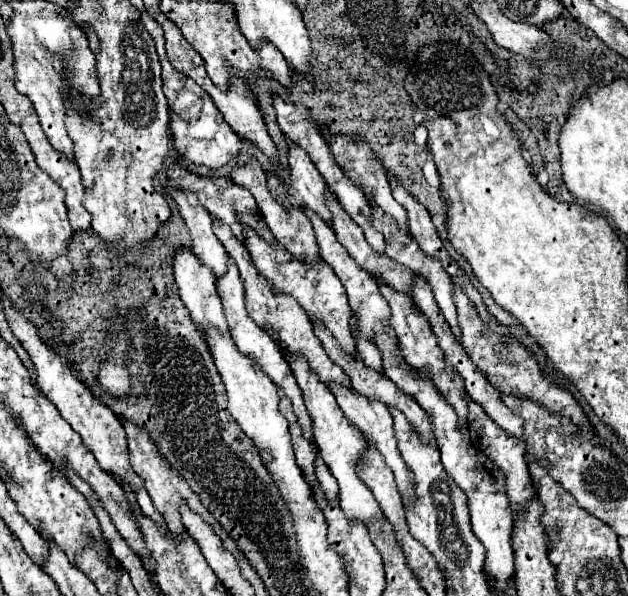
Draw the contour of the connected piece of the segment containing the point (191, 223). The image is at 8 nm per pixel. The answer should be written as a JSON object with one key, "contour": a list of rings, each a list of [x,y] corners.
{"contour":[[[166,183],[174,201],[178,203],[178,211],[184,219],[184,223],[190,229],[192,241],[194,241],[194,255],[212,269],[214,277],[220,279],[224,277],[224,273],[228,271],[228,253],[224,251],[224,247],[220,245],[220,241],[214,235],[212,229],[212,217],[208,213],[204,213],[204,209],[200,209],[200,205],[196,205],[196,199],[192,197],[192,193],[178,193],[172,183]]]}

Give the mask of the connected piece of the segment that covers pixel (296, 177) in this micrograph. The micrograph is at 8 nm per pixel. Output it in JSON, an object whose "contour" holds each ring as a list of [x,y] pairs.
{"contour":[[[290,145],[288,163],[290,163],[290,171],[292,171],[288,195],[300,197],[306,209],[314,211],[320,219],[324,219],[324,223],[328,227],[332,227],[332,211],[330,211],[328,199],[326,199],[326,185],[318,173],[318,169],[312,165],[310,157],[302,149],[296,149],[296,145]]]}

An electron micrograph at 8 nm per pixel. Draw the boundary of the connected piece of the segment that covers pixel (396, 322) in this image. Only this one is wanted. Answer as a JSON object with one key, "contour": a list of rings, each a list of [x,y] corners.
{"contour":[[[380,285],[380,291],[390,305],[392,327],[396,329],[396,333],[400,333],[400,343],[404,345],[404,357],[406,357],[408,365],[418,373],[420,379],[430,379],[434,383],[434,387],[438,389],[438,393],[448,401],[448,405],[452,405],[452,409],[458,415],[458,429],[462,431],[464,439],[470,441],[468,395],[464,393],[464,381],[460,381],[460,377],[456,377],[456,369],[452,369],[452,365],[448,365],[444,361],[444,355],[440,353],[440,347],[436,345],[436,337],[432,333],[430,323],[428,323],[428,329],[424,329],[424,325],[420,325],[420,317],[416,317],[416,313],[412,313],[412,309],[408,309],[408,297],[400,297],[400,293],[392,293],[392,289],[384,289],[384,285]]]}

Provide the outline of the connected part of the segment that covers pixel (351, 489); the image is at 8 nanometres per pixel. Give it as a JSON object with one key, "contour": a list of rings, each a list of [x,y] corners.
{"contour":[[[288,361],[292,367],[292,373],[302,389],[304,395],[304,405],[314,421],[314,437],[316,437],[316,445],[320,445],[322,457],[328,465],[328,469],[332,471],[332,475],[336,477],[338,485],[340,485],[340,507],[346,515],[346,519],[350,521],[350,525],[364,525],[368,527],[370,521],[376,517],[380,519],[382,507],[378,505],[374,493],[366,487],[366,483],[360,479],[358,475],[358,463],[366,453],[366,443],[364,437],[360,437],[360,433],[356,433],[356,429],[352,429],[350,421],[344,417],[342,409],[338,407],[334,395],[324,389],[324,385],[320,385],[320,381],[316,381],[316,377],[312,377],[312,373],[308,373],[308,365],[304,365],[304,361]]]}

